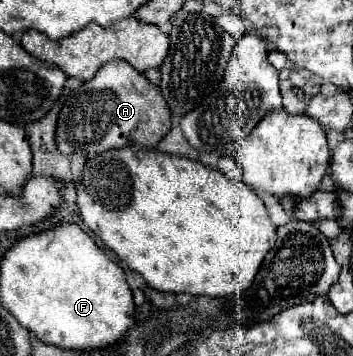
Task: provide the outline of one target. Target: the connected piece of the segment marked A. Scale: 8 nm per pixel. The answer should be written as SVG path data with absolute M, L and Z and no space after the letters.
M114 60L104 64L90 82L70 92L60 110L56 142L64 154L100 154L126 144L154 148L168 134L170 126L170 108L160 88L128 62Z

